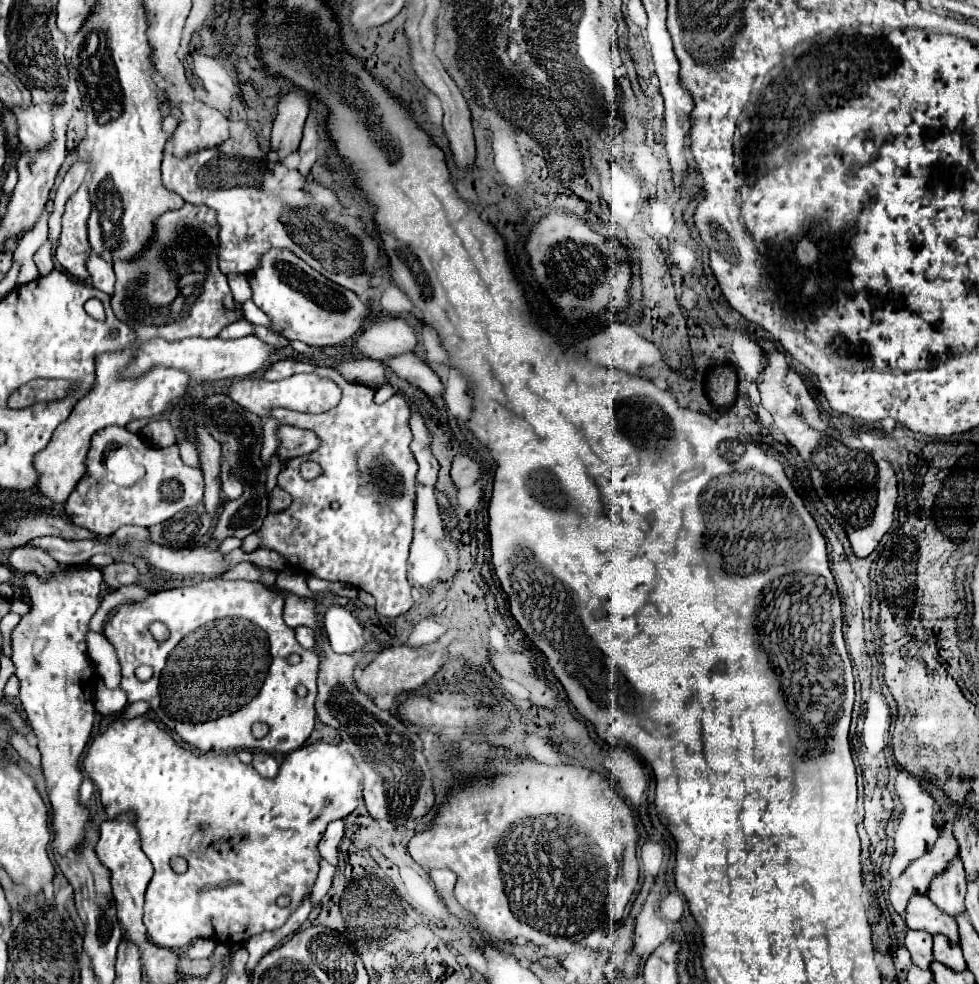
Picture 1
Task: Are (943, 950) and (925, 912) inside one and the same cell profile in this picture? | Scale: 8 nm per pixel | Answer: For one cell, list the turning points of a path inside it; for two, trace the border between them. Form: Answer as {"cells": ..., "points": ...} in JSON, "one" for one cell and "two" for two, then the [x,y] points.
{"cells":"two","points":[[933,935],[944,935],[948,940],[950,940],[951,943],[961,945]]}

